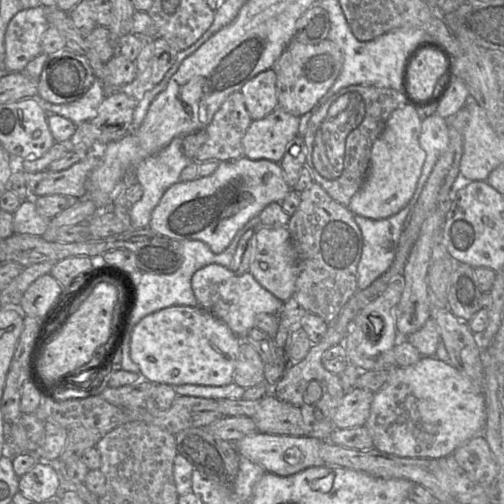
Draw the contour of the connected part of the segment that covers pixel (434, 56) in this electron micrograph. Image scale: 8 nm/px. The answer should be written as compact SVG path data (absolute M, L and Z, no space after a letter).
M425 49L418 54L409 68L409 91L415 100L421 102L431 97L444 67L444 57L438 51Z

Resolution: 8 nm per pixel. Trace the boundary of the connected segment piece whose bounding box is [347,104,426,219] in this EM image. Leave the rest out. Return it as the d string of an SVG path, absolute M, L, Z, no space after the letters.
M406 104L395 109L371 148L370 166L360 189L351 197L348 208L354 215L384 219L402 210L411 200L426 152L420 146L421 120L418 112Z

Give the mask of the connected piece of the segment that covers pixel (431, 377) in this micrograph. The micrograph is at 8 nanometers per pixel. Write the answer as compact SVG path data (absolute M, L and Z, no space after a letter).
M422 356L422 358L414 365L407 367L394 366L390 371L390 376L385 385L374 393L374 398L371 404L370 416L366 421L365 426L369 430L374 447L380 451L394 454L400 457L412 458L444 458L451 455L454 450L461 444L471 439L472 437L483 433L486 425L486 403L483 391L477 387L468 377L463 375L449 362L439 360L435 356Z

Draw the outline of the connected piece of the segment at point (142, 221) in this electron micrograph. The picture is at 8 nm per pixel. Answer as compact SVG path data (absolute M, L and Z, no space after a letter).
M175 137L160 152L142 160L136 168L136 182L138 182L143 194L139 201L129 207L131 229L141 229L149 226L152 211L159 203L165 191L174 183L180 181L182 170L192 161L182 152L182 137Z

